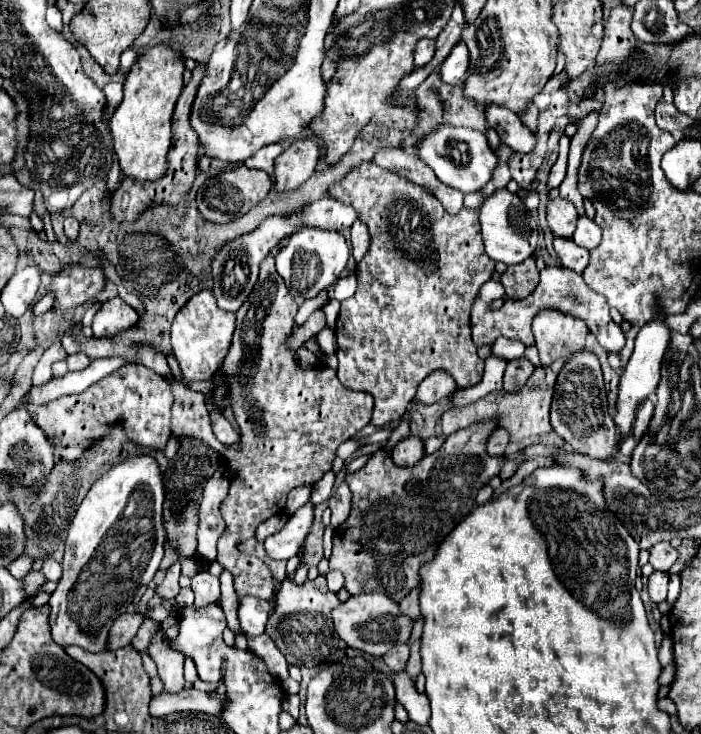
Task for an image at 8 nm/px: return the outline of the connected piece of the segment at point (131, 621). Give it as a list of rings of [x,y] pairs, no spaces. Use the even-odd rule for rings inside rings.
[[[122,614],[116,618],[116,622],[110,628],[110,638],[108,638],[108,646],[110,650],[118,650],[118,646],[126,646],[130,644],[130,640],[136,636],[140,624],[144,622],[142,614]]]

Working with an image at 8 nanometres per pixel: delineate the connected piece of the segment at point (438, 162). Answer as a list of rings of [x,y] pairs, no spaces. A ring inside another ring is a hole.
[[[440,126],[436,128],[436,132],[432,132],[428,138],[424,138],[418,144],[418,154],[420,154],[420,160],[426,162],[434,170],[440,182],[444,182],[446,186],[458,188],[462,194],[472,194],[472,192],[482,190],[490,182],[492,172],[498,164],[498,158],[488,146],[486,136],[470,128]],[[462,144],[466,146],[466,150],[460,150]]]

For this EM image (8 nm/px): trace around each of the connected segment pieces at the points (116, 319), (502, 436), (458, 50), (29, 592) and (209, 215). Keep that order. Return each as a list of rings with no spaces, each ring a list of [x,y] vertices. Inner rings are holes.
[[[120,296],[110,298],[102,304],[102,308],[96,312],[92,330],[98,338],[110,338],[124,330],[128,330],[132,324],[136,324],[138,314],[134,308],[130,308]]]
[[[496,428],[490,436],[488,436],[488,454],[490,456],[504,456],[504,450],[510,442],[510,436],[504,428]]]
[[[458,42],[450,56],[444,60],[442,68],[440,68],[440,76],[444,82],[448,84],[456,84],[460,80],[464,80],[464,74],[468,70],[468,64],[466,64],[466,58],[468,58],[470,52],[466,52],[466,44],[464,42]]]
[[[30,570],[24,578],[22,578],[24,586],[26,586],[26,600],[32,600],[38,592],[40,592],[40,586],[46,582],[44,574],[40,570]]]
[[[244,164],[236,166],[236,168],[228,168],[224,172],[218,172],[214,176],[210,176],[198,190],[196,202],[198,202],[198,210],[202,212],[202,216],[214,224],[226,224],[232,222],[240,216],[244,216],[248,210],[252,210],[260,200],[264,200],[268,196],[272,188],[272,178],[262,172],[262,170],[250,170]]]

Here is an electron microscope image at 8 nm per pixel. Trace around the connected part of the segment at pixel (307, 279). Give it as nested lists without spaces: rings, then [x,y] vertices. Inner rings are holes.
[[[308,226],[292,234],[288,238],[288,244],[280,248],[276,256],[276,268],[292,294],[296,290],[302,290],[304,298],[314,298],[320,290],[330,288],[336,282],[336,278],[340,276],[340,272],[344,270],[348,262],[348,254],[350,254],[350,248],[342,232],[318,230],[318,228]]]

